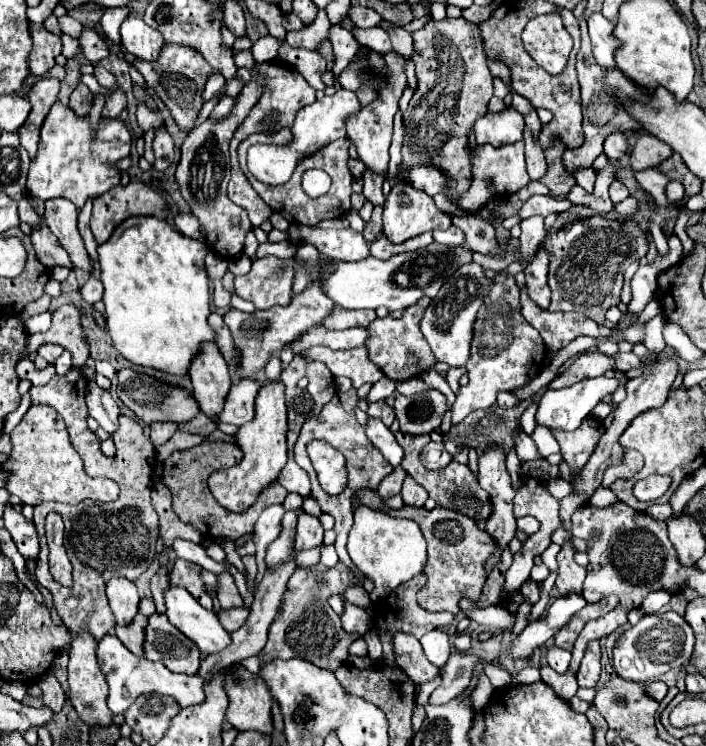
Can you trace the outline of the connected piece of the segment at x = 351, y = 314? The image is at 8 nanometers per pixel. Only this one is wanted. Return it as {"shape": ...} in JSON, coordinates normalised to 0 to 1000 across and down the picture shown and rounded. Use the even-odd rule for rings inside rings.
{"shape":[[[475,410],[472,424],[466,424],[458,437],[466,442],[492,442],[500,437],[523,437],[531,426],[531,416],[489,416]]]}

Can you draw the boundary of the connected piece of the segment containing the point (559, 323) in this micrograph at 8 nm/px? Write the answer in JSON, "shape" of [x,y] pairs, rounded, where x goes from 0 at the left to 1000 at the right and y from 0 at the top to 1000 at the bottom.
{"shape":[[[744,383],[738,386],[738,421],[741,426],[766,448],[766,453],[772,456],[775,466],[778,469],[792,469],[792,466],[800,466],[812,453],[817,450],[840,450],[840,453],[860,453],[860,450],[871,450],[871,453],[880,453],[880,456],[891,456],[891,458],[908,458],[911,450],[914,450],[914,440],[911,437],[902,437],[902,440],[868,440],[863,442],[860,437],[848,437],[843,434],[840,429],[834,429],[831,424],[823,424],[820,418],[775,418],[775,416],[766,416],[749,397],[746,397],[746,389]]]}

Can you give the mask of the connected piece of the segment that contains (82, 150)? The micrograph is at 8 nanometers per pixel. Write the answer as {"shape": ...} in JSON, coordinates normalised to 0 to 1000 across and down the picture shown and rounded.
{"shape":[[[78,137],[69,147],[55,185],[55,201],[44,217],[38,257],[61,271],[72,265],[95,265],[109,279],[118,279],[126,265],[137,265],[171,244],[171,228],[163,223],[186,204],[186,180],[169,158],[140,158],[137,172],[129,172],[126,155],[106,153],[95,139]]]}

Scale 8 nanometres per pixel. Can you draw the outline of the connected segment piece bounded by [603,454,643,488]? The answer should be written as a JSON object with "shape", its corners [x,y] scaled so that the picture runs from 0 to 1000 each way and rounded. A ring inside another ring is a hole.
{"shape":[[[885,609],[880,622],[863,625],[863,627],[857,630],[857,635],[854,635],[854,654],[863,654],[871,641],[892,642],[898,639],[908,627],[911,627],[911,617],[905,617],[905,614],[899,617],[899,614],[894,614],[894,611]]]}

